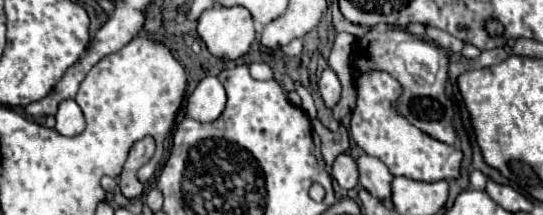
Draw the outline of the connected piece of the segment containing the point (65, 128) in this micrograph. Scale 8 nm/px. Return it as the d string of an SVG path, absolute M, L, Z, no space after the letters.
M63 101L61 107L61 123L59 123L59 133L61 135L79 135L85 129L85 119L75 101Z

